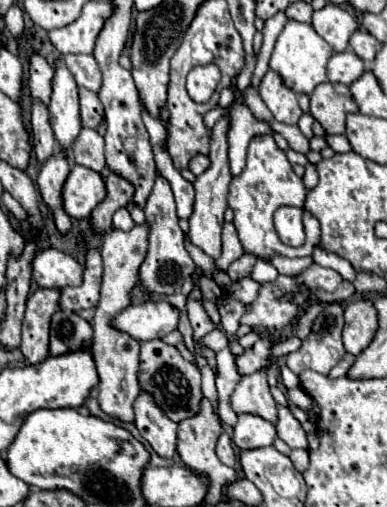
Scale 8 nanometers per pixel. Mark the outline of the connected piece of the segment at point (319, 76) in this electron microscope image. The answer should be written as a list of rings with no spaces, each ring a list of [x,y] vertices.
[[[288,19],[288,23],[284,25],[282,33],[276,39],[272,57],[270,57],[270,69],[278,71],[284,79],[284,85],[292,87],[292,91],[296,93],[306,93],[310,95],[314,91],[316,85],[326,83],[326,63],[332,57],[332,47],[314,31],[314,27],[310,23],[300,23],[294,19]]]

